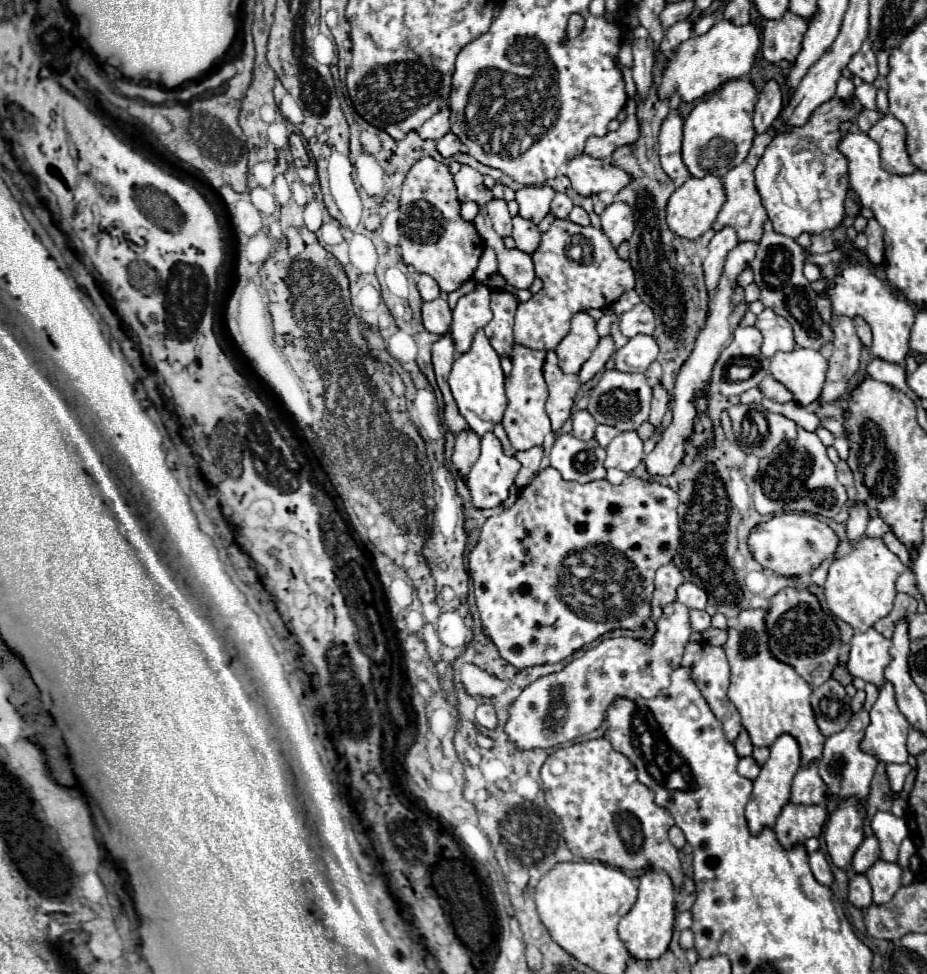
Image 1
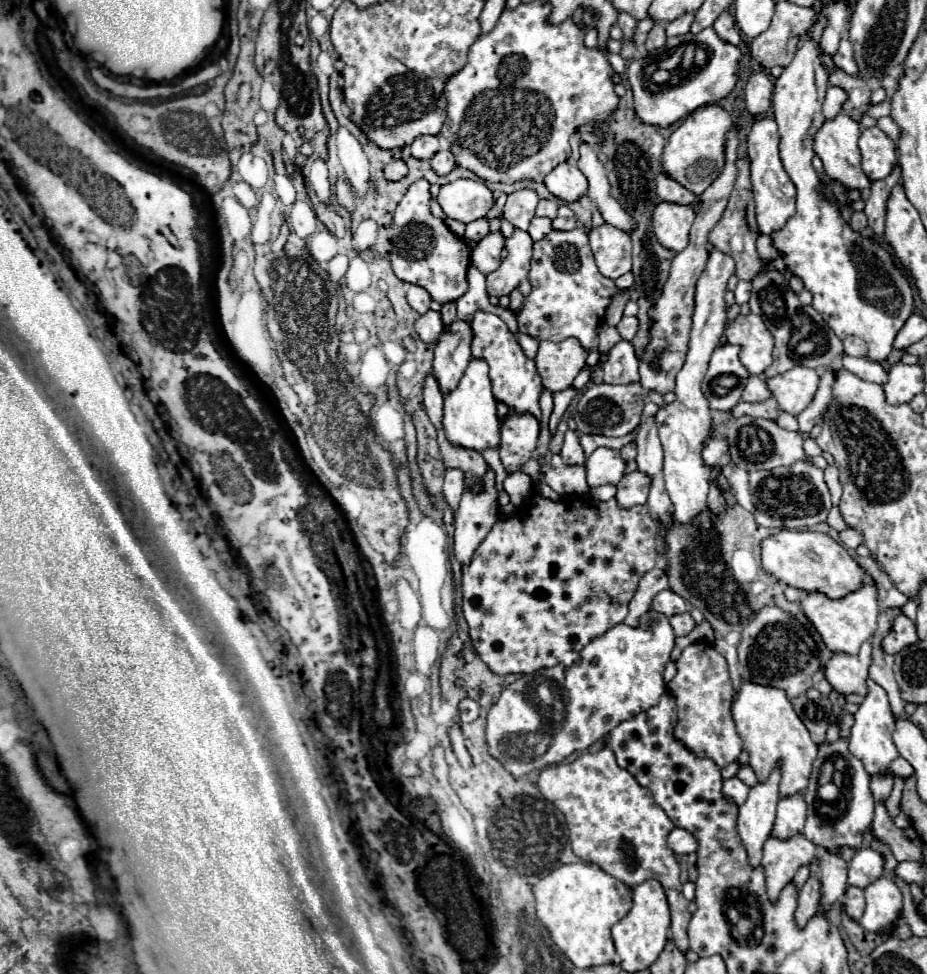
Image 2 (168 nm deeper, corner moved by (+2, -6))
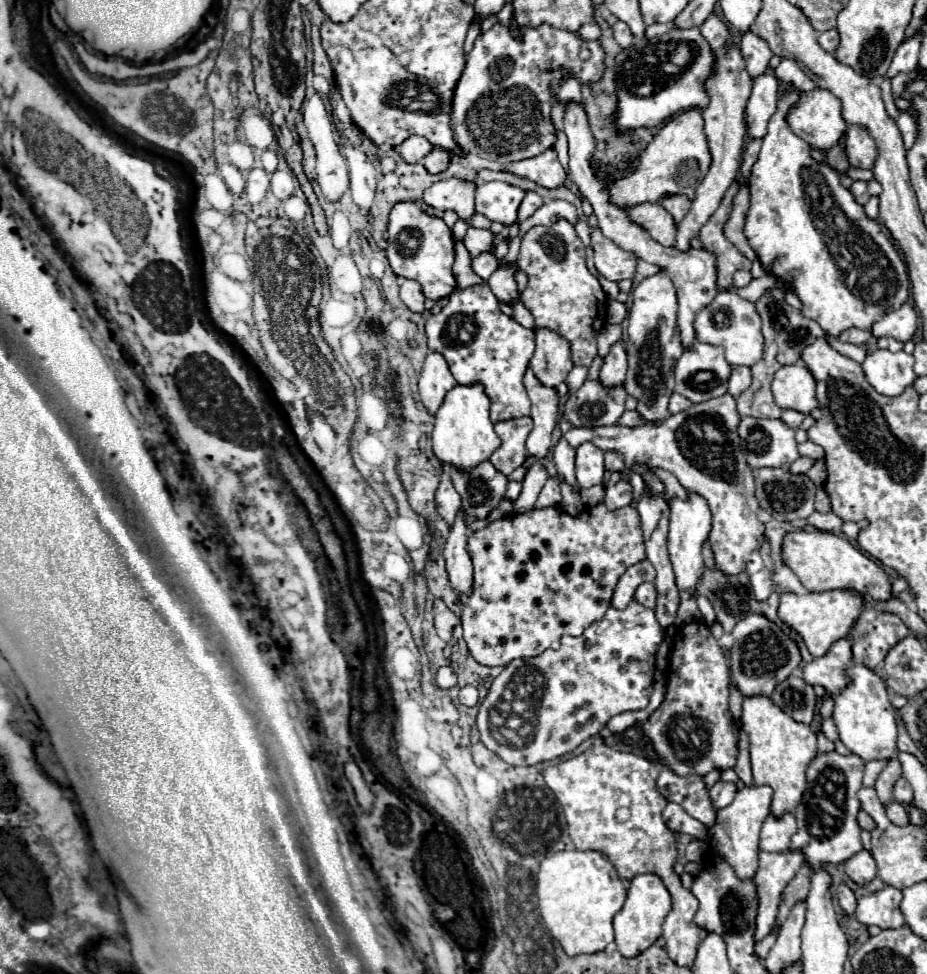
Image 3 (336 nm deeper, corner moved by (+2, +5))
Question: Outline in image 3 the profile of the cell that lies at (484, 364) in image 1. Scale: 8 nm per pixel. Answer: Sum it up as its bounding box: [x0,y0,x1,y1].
[432,384,500,470]

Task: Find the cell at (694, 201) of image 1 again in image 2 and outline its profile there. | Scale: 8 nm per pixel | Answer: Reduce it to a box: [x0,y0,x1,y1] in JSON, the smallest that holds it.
[652,203,694,251]

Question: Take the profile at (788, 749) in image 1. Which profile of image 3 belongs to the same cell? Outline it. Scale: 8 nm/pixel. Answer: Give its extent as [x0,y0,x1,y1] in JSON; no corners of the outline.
[708,786,772,878]

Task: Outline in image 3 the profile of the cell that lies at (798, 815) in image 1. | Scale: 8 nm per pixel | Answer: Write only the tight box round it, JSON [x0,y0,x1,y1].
[754,850,804,940]

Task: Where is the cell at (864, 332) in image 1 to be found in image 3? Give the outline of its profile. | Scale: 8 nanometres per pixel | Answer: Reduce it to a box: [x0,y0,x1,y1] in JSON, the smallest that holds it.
[838,328,870,346]

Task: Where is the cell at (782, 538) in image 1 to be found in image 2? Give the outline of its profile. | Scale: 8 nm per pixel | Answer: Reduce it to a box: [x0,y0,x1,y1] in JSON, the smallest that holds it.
[762,531,864,599]

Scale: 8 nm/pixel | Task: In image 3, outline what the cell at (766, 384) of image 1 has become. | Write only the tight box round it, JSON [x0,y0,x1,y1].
[728,366,752,396]

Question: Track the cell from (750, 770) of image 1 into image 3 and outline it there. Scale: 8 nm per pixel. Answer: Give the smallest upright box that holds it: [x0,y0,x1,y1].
[710,780,736,808]

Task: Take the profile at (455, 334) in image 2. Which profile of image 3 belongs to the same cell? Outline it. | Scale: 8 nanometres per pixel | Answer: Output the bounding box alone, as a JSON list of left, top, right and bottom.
[420,352,458,414]

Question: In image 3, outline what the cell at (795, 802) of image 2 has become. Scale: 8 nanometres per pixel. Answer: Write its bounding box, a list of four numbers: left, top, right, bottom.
[760,812,796,852]

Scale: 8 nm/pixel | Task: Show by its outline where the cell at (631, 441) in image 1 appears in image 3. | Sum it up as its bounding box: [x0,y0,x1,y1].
[576,442,606,488]

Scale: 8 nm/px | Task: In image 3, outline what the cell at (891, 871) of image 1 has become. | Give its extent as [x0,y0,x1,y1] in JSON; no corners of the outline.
[856,884,904,928]

